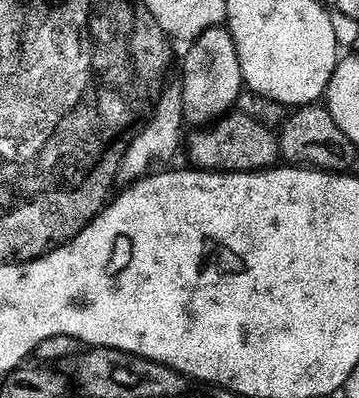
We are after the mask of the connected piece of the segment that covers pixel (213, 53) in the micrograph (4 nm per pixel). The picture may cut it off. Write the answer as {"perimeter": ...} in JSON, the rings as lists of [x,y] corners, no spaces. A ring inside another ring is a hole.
{"perimeter":[[[226,26],[214,27],[190,44],[183,59],[183,118],[192,128],[203,129],[236,110],[245,91],[237,45]]]}

